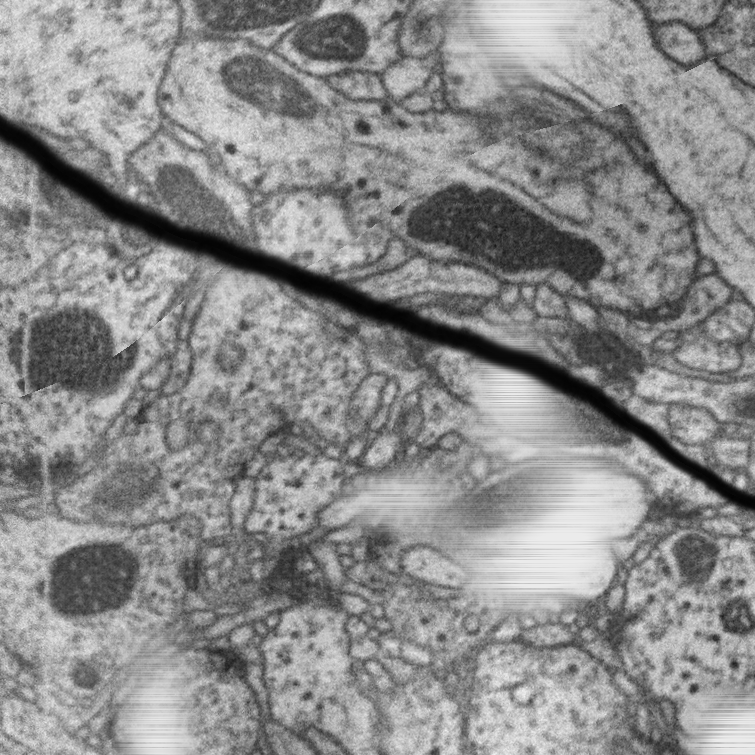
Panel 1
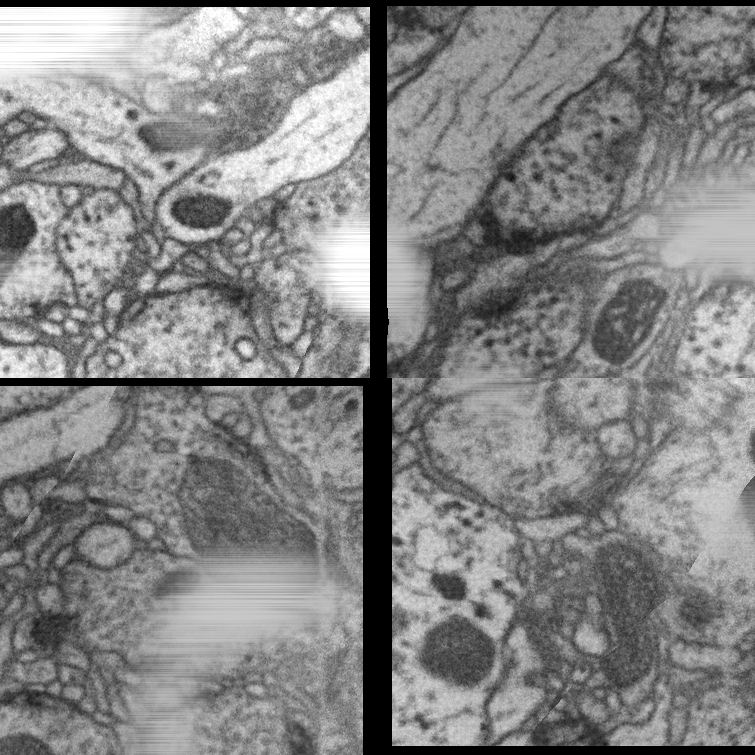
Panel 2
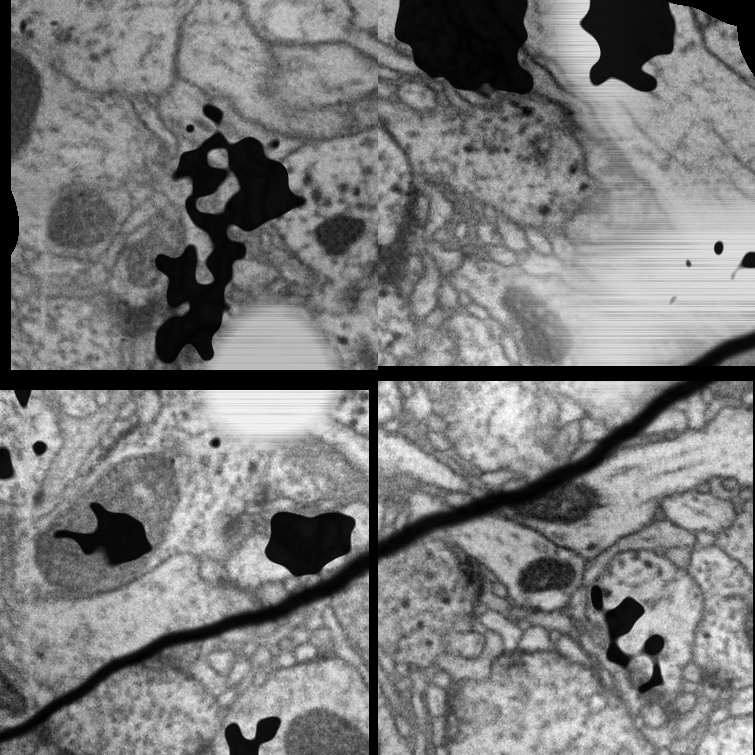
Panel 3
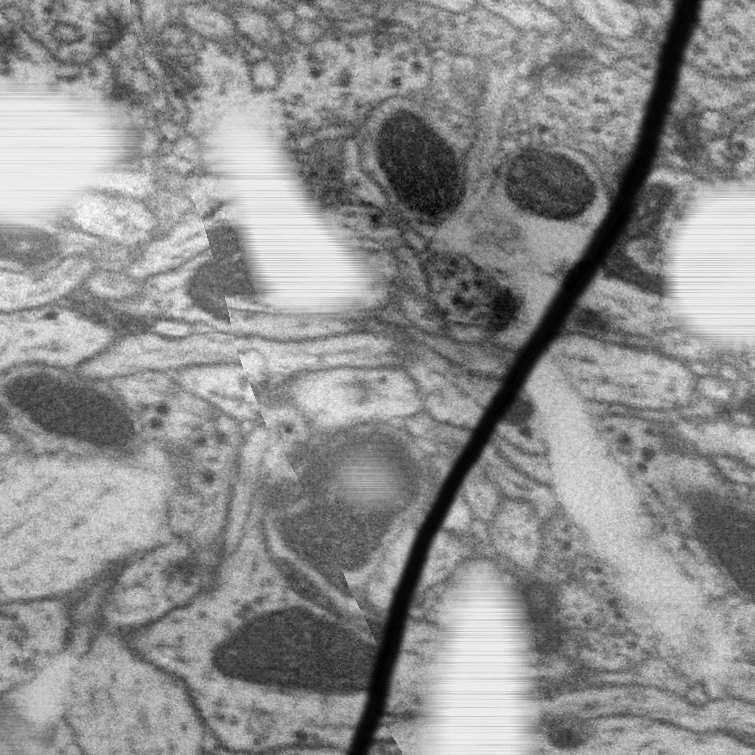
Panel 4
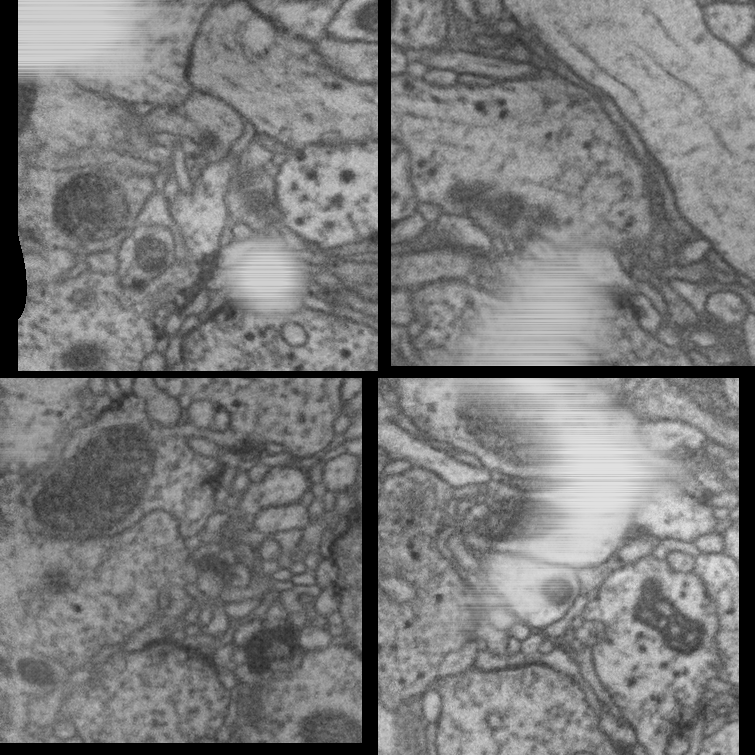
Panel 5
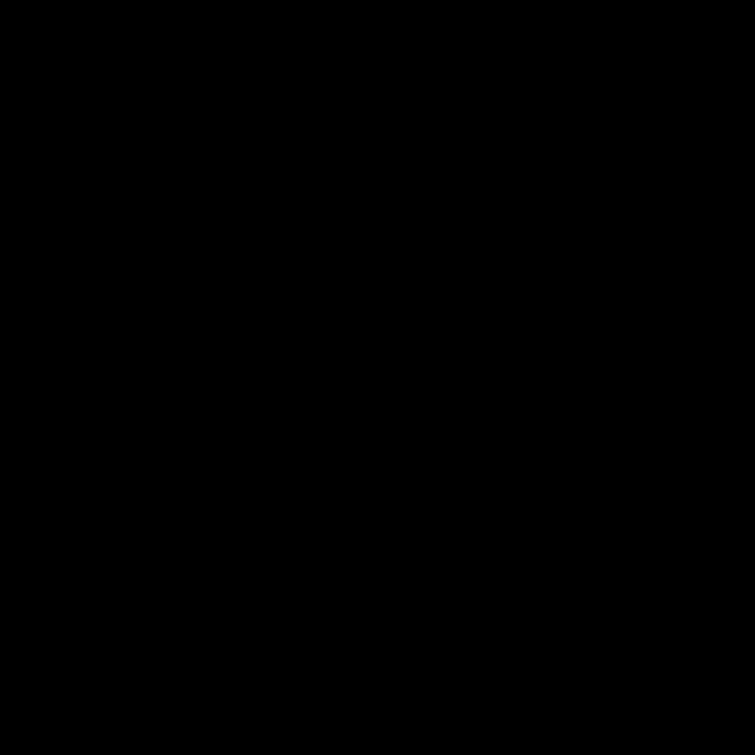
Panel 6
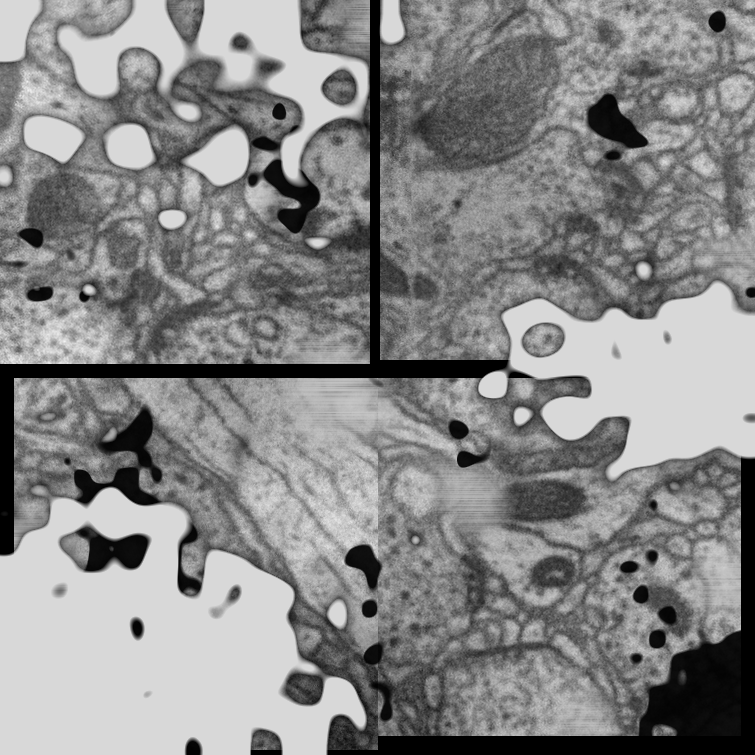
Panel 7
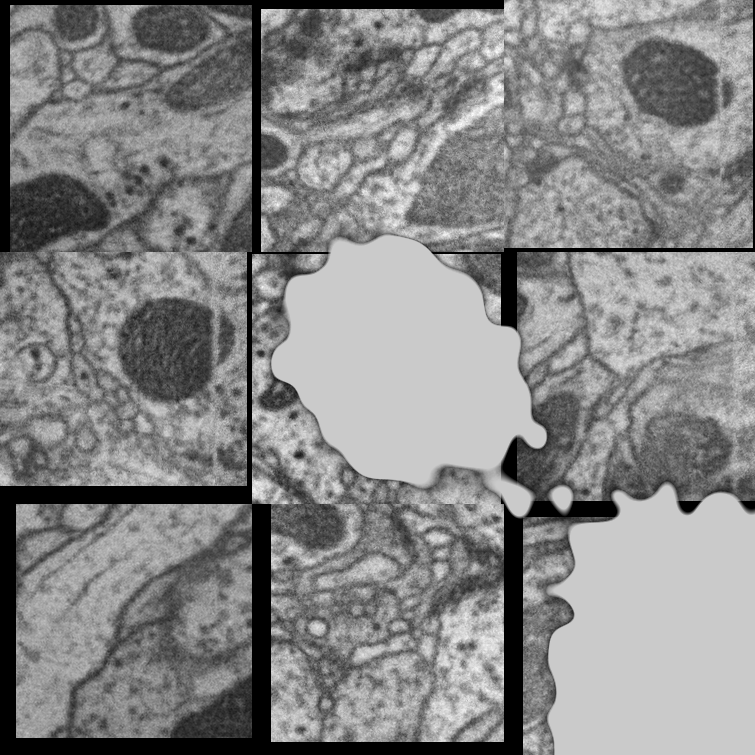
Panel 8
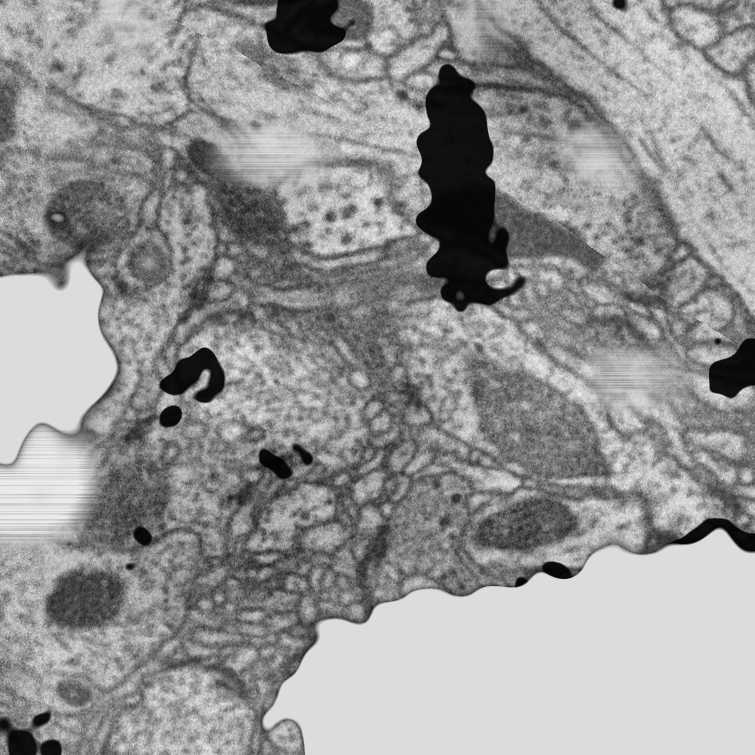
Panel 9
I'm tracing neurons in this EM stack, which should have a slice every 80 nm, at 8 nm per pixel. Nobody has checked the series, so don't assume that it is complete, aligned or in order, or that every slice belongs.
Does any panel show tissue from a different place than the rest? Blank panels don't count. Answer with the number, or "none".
4

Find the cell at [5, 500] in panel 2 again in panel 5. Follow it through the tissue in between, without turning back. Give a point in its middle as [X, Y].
[341, 473]

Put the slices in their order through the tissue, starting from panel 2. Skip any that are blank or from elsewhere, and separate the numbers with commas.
2, 3, 7, 5, 9, 1, 8

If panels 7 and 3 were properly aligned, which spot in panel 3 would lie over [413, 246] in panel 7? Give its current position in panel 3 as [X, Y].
[32, 666]

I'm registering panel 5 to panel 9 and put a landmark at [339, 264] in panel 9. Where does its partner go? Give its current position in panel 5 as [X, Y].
[346, 251]

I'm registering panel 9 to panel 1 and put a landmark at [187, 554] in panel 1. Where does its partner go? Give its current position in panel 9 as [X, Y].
[183, 572]

